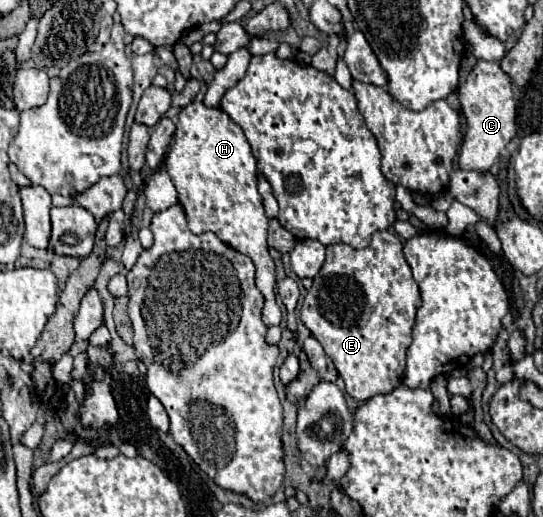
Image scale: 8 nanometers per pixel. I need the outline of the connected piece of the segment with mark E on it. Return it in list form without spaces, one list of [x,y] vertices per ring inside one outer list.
[[[385,229],[377,231],[371,245],[365,249],[353,249],[345,243],[327,247],[327,261],[315,275],[313,287],[305,295],[299,317],[335,363],[341,379],[345,381],[347,395],[359,403],[365,403],[373,395],[391,393],[395,387],[399,387],[405,375],[405,353],[411,345],[411,329],[419,303],[419,287],[403,257],[403,243],[393,229]]]

